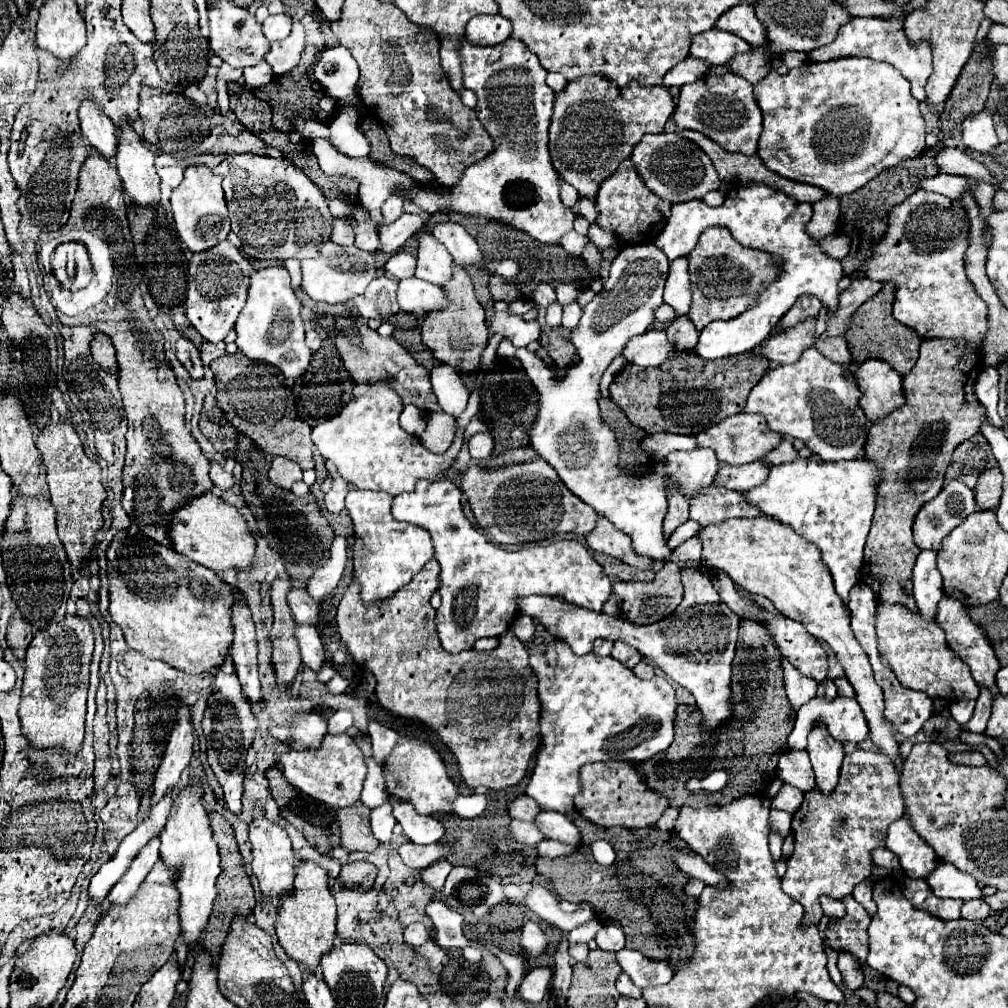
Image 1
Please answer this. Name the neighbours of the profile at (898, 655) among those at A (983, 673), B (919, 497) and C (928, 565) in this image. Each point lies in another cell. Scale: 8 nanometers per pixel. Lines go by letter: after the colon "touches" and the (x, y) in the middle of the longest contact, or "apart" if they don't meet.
A: touches (957, 654)
B: touches (899, 604)
C: touches (923, 617)

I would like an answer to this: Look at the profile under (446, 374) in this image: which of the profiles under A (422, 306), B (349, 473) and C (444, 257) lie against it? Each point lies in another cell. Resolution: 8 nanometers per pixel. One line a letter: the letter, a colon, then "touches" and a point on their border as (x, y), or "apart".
A: apart
B: touches (466, 405)
C: apart

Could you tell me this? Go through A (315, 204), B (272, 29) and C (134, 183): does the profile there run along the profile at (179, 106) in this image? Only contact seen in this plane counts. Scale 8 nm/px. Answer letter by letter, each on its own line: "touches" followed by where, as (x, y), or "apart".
A: touches (246, 152)
B: apart
C: touches (146, 143)

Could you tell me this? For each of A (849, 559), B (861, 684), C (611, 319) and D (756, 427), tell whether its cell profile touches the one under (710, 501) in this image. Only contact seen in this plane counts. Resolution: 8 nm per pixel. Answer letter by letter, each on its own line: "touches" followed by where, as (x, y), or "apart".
A: touches (751, 505)
B: touches (731, 518)
C: touches (700, 492)
D: apart

